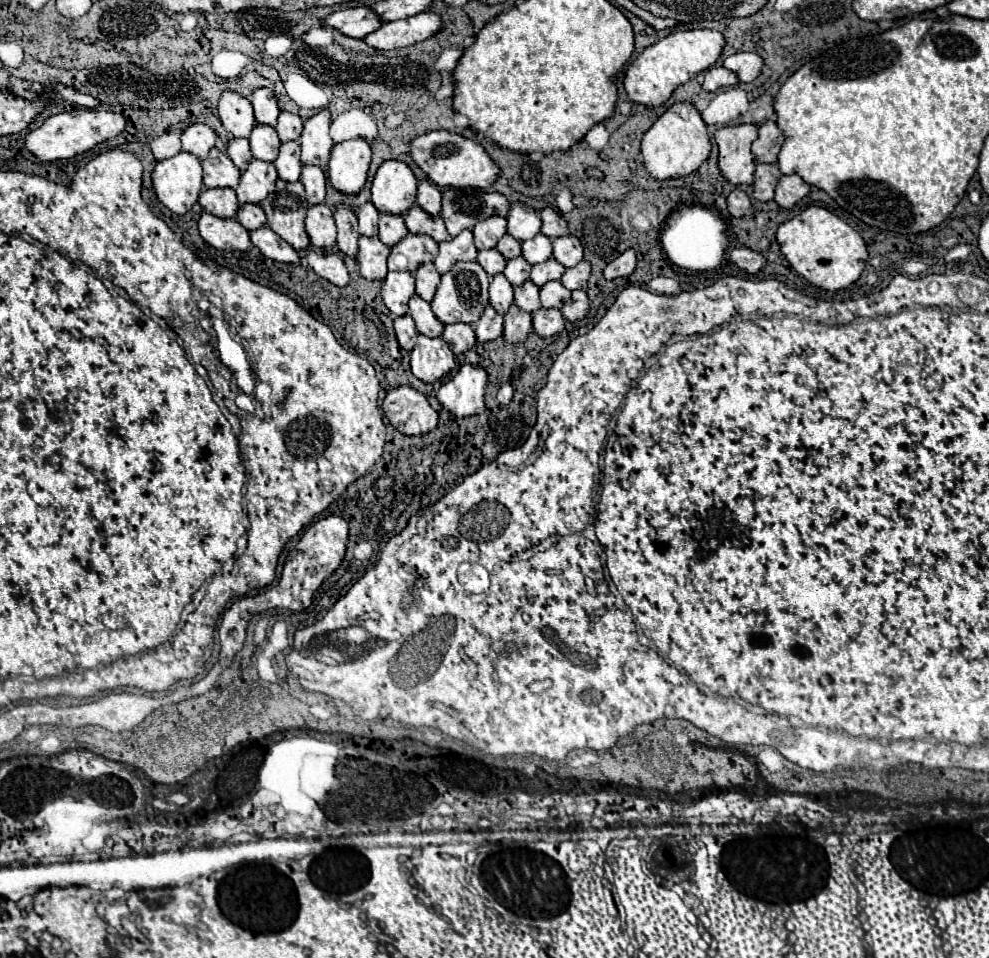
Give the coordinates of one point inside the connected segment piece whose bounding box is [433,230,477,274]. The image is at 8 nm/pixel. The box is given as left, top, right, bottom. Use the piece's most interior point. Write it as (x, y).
(461, 249)

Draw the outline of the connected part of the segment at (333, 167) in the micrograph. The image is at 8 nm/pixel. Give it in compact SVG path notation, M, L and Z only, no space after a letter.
M363 138L335 144L329 160L329 182L341 194L359 194L367 180L371 148Z

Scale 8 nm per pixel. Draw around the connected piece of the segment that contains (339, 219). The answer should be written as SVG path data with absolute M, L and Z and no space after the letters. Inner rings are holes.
M339 206L333 214L335 226L337 226L337 248L347 254L349 258L357 256L357 240L359 240L359 230L357 230L357 218L355 212Z

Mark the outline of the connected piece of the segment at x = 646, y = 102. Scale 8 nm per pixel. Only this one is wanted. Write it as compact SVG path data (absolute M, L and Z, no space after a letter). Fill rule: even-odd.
M677 30L677 32L671 32L667 38L647 46L627 66L623 86L625 86L629 100L635 104L643 104L647 108L661 106L671 96L675 86L685 84L691 78L695 78L699 72L705 72L707 68L711 68L717 62L723 46L725 46L725 38L717 30Z

